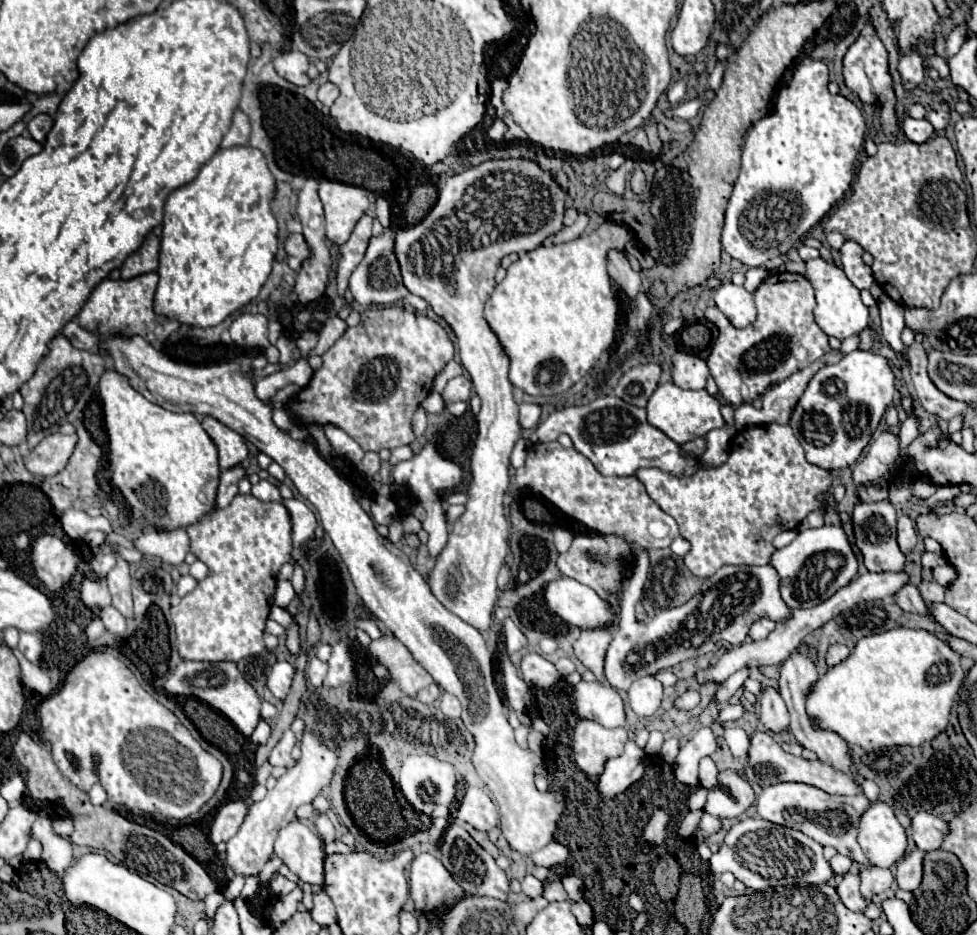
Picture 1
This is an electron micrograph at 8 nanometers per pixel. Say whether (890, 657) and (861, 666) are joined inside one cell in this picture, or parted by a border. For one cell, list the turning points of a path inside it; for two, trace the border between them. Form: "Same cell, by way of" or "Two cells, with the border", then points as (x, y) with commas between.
Same cell, by way of (876, 661)

